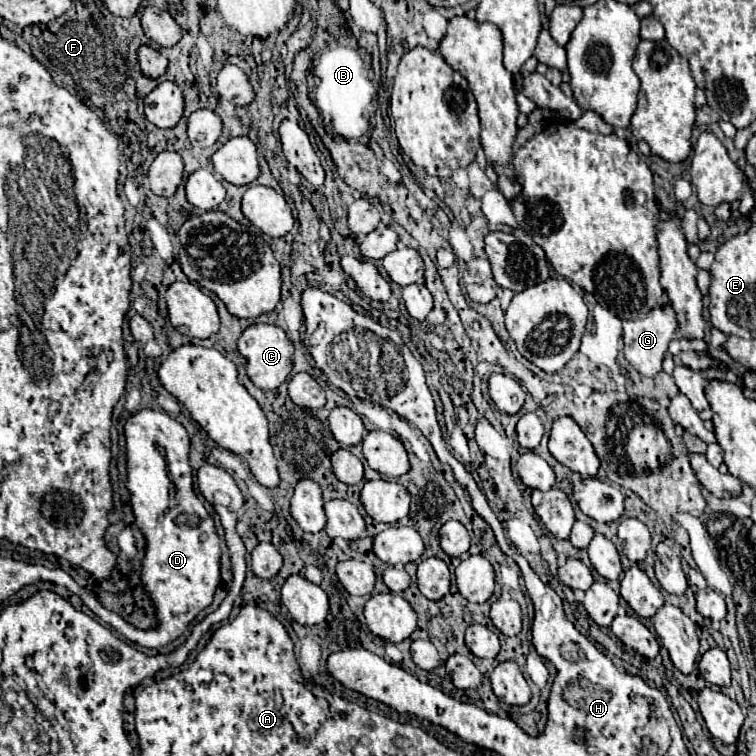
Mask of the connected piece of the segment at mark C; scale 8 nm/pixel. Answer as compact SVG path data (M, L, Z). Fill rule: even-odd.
M252 324L252 326L248 326L238 340L238 350L246 358L248 378L262 390L278 388L282 382L286 382L286 378L292 372L294 344L288 340L286 332L282 328L278 328L276 324Z

